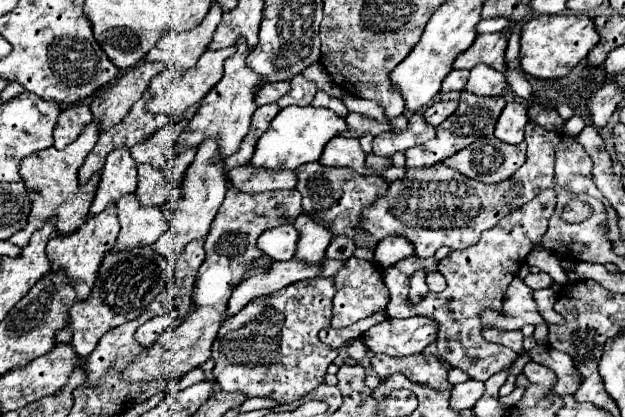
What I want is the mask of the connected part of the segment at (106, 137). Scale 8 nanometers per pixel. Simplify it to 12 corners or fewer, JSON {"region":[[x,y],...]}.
{"region":[[150,92],[114,124],[100,132],[80,168],[80,182],[102,170],[118,144],[132,148],[170,122],[146,110]]}

